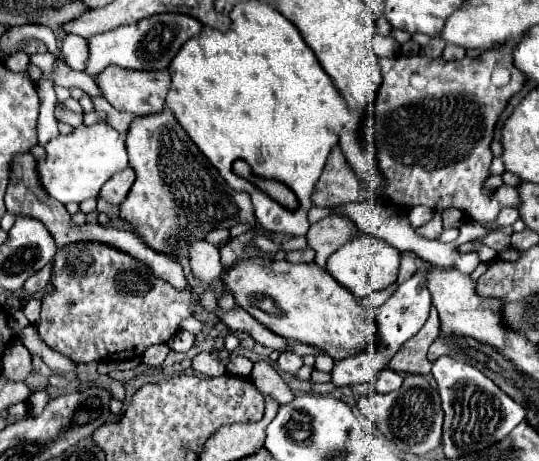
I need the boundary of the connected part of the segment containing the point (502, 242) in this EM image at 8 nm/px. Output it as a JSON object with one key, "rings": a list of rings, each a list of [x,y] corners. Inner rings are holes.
{"rings":[[[497,231],[484,237],[482,243],[488,245],[499,253],[510,246],[510,238],[511,236],[505,235],[501,231]]]}

